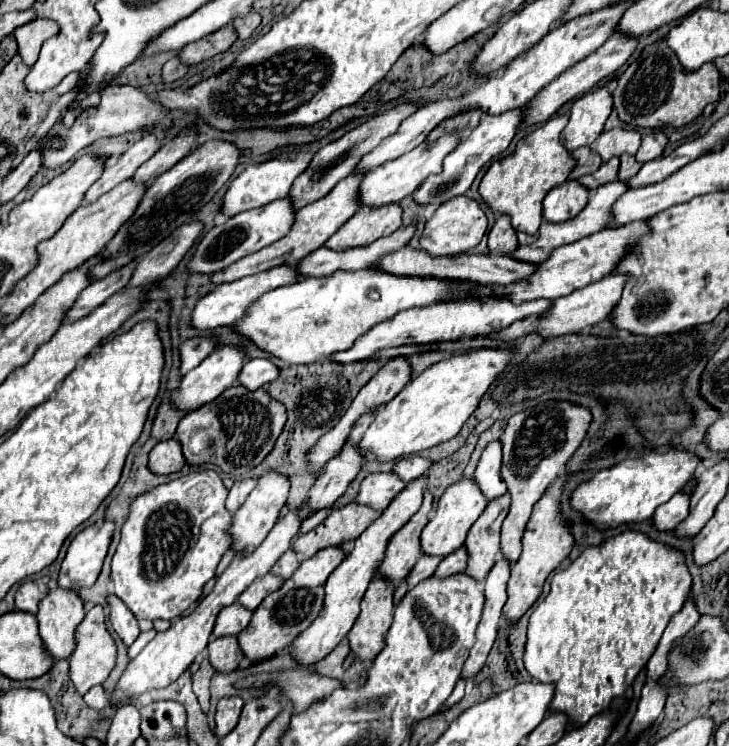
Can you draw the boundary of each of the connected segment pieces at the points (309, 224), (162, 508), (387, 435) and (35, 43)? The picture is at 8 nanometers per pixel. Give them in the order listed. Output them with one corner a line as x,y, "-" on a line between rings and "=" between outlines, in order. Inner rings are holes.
349,175
345,179
341,179
325,197
321,197
319,201
315,203
309,203
305,205
301,211
295,213
295,221
293,221
293,227
291,231
281,237
277,243
271,243
269,247
263,247
261,251
253,253
253,255
247,255
245,259
239,259
237,263
233,263
231,267
215,273
211,277
211,283
213,285
221,285
221,283
231,283
231,281
237,281
241,277
247,277
247,275
255,275
255,273
261,273
261,271
267,271
267,269
273,269
273,267
279,267
279,265
293,265
297,261
301,261
305,255
309,255
311,251
319,249
321,245
325,245
325,241
345,223
351,219
351,215
359,209
359,203
357,203
357,193
359,193
359,183
361,183
361,175
=
195,471
185,477
173,479
161,487
149,491
149,495
141,495
141,499
133,501
129,519
121,529
121,541
113,555
111,563
111,581
113,595
117,595
129,611
137,619
175,619
179,617
203,591
203,585
215,575
215,567
231,545
229,539
229,523
231,513
225,509
227,489
221,477
211,471
=
479,349
473,353
451,355
449,359
425,369
417,379
407,383
397,397
381,407
363,439
357,443
357,449
365,459
385,463
453,439
479,405
483,393
495,381
495,375
505,369
509,357
511,351
=
35,19
23,27
19,27
13,35
17,39
17,45
19,45
19,55
23,57
25,65
27,67
33,67
37,57
39,57
39,51
41,51
41,45
59,33
59,25
51,19

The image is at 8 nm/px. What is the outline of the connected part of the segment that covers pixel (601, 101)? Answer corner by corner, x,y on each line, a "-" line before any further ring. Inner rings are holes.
597,87
585,95
581,95
569,113
569,123
561,133
561,143
567,151
575,151
577,147
591,145
613,109
613,97
607,87

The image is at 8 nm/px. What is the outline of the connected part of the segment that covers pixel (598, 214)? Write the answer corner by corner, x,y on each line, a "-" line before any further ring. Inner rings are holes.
613,181
613,183
605,183
605,185
597,187
597,191
593,193
593,197
589,199
589,203
585,205
585,209
583,209
577,217
573,217
573,219
565,221
565,223
549,223
549,221
543,221
541,227
539,227
539,237
537,237
537,241
531,243
531,245
519,245
511,257
517,259
517,261
525,261
525,263
539,263
541,259
547,259
547,257
549,257
549,251
553,251
553,249
557,249
557,247
561,247
561,245
579,241
579,239
583,239
583,237
587,237
587,235
591,235
591,233
597,233
597,231
609,227
609,223
611,223
611,219
613,219
613,217
611,217
611,205
613,205
613,203
619,199
619,195
623,195
625,191
627,191
627,187
625,187
623,181

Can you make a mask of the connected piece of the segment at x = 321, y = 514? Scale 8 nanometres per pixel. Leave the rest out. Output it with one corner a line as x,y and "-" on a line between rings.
325,508
317,511
315,515
307,518
303,521
299,533
297,534
296,538
300,537
301,535
309,532
313,528
315,528
318,524
320,524
332,511
332,508

